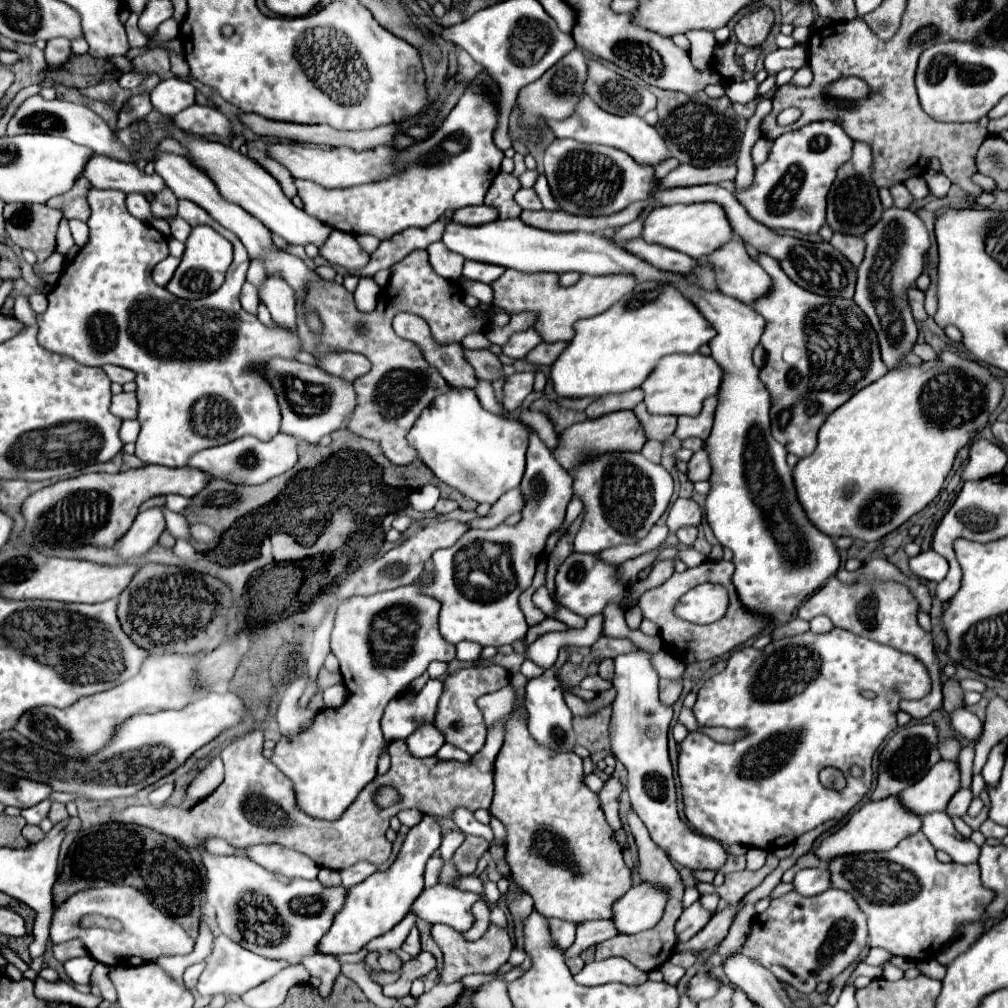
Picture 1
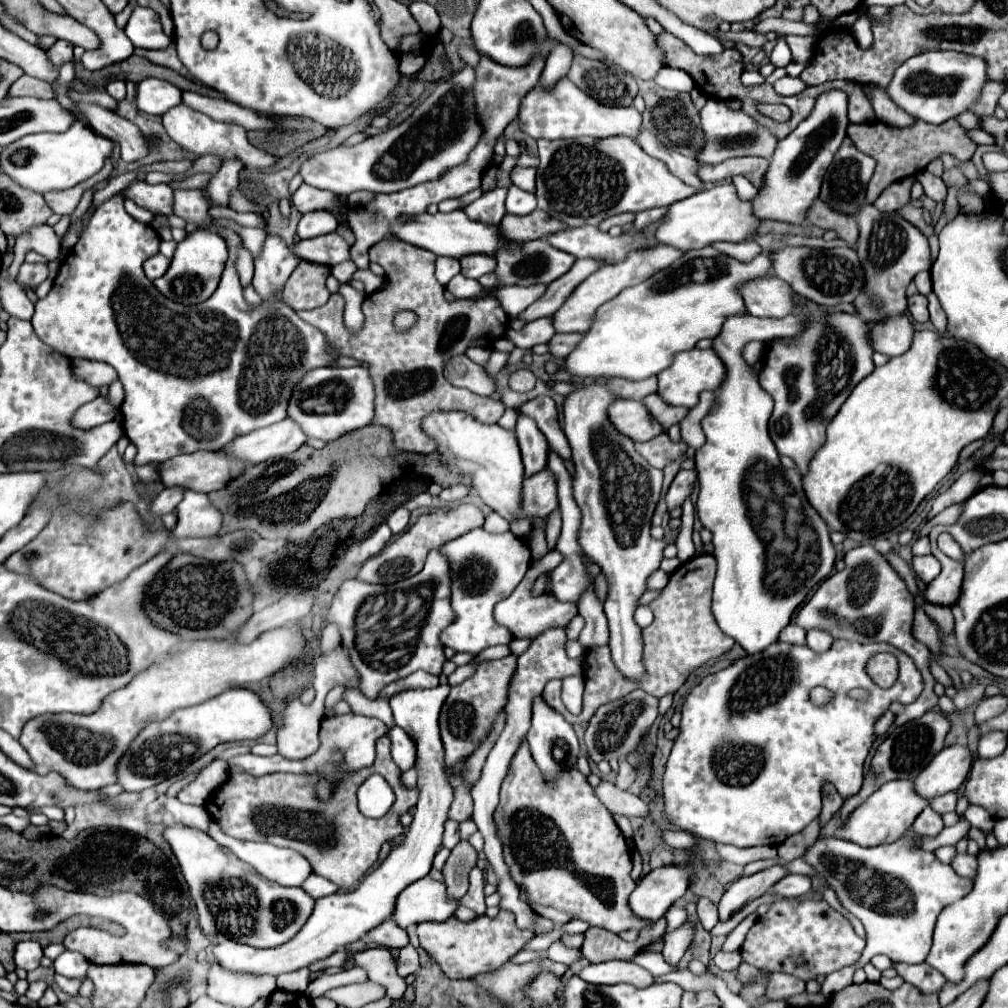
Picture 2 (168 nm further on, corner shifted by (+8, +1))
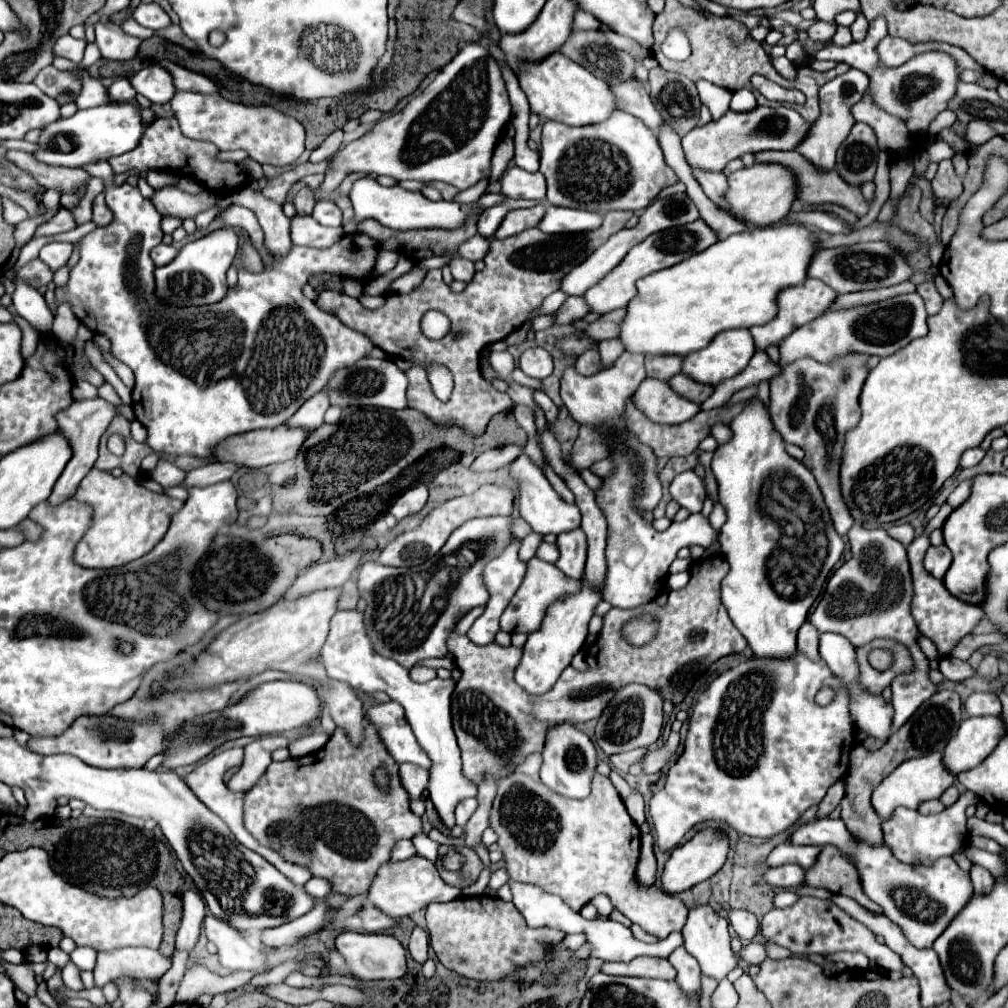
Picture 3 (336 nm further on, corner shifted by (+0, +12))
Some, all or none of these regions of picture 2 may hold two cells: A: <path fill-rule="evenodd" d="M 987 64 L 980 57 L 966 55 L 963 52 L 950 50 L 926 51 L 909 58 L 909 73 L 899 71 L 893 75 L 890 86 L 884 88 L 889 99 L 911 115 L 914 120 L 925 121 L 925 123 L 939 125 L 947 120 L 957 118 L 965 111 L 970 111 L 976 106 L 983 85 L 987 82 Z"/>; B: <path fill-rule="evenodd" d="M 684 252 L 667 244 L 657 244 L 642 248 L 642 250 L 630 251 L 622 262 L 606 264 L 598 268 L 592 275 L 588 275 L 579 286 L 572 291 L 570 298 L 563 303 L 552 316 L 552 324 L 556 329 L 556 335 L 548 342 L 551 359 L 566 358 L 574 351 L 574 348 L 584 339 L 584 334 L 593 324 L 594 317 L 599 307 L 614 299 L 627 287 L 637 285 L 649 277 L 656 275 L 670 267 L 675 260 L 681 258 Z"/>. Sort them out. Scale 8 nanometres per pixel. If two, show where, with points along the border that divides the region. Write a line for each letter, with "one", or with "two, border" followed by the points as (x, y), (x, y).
A: one
B: two, border (556, 333), (570, 333), (584, 333)

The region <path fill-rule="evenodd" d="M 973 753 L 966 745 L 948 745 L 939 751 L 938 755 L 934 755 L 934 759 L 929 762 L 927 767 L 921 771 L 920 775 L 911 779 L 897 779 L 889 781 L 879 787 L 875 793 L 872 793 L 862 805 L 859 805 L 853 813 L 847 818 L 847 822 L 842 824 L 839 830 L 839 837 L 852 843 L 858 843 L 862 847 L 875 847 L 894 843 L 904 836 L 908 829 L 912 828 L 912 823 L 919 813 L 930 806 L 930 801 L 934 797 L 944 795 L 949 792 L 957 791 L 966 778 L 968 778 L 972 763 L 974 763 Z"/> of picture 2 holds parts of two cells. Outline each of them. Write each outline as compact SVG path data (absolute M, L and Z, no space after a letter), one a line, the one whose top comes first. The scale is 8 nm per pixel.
M966 745L945 746L915 778L917 793L930 802L934 797L957 791L968 778L973 758Z
M897 779L889 781L879 787L875 793L872 793L862 805L859 805L853 813L847 818L847 822L842 824L839 830L839 837L852 843L858 843L862 847L875 847L894 843L904 836L908 829L912 828L912 823L919 813L930 806L928 799L921 797L914 787L914 780L911 779Z

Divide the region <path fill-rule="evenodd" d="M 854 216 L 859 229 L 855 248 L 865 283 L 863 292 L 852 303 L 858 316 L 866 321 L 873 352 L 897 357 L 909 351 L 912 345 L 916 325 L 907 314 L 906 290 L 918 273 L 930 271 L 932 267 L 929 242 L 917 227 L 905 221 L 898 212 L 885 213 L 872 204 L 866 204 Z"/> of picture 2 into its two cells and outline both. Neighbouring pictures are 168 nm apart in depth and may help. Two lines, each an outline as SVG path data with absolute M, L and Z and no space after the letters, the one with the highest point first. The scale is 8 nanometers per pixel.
M872 204L864 205L854 216L859 229L855 248L865 278L863 292L852 302L858 316L866 323L871 323L906 314L908 285L918 273L930 271L932 267L927 237L917 227L905 221L898 212L885 213L877 210Z
M907 313L866 323L866 327L873 352L883 353L891 358L909 351L916 329L915 323Z

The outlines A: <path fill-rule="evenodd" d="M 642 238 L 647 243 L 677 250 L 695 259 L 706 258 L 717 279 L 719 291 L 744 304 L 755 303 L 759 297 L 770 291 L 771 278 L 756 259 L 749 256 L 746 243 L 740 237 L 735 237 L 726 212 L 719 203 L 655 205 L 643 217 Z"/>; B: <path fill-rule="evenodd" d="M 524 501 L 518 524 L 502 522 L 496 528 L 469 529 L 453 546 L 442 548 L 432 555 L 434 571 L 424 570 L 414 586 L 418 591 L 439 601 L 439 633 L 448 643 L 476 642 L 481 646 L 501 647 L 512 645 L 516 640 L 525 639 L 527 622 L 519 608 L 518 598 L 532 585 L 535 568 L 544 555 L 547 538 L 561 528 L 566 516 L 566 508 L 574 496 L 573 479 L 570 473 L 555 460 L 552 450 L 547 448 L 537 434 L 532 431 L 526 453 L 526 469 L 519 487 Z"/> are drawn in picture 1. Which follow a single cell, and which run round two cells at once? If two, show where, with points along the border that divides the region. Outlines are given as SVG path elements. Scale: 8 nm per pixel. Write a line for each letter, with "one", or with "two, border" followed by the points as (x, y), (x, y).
A: two, border (734, 237), (717, 247), (706, 257)
B: one

